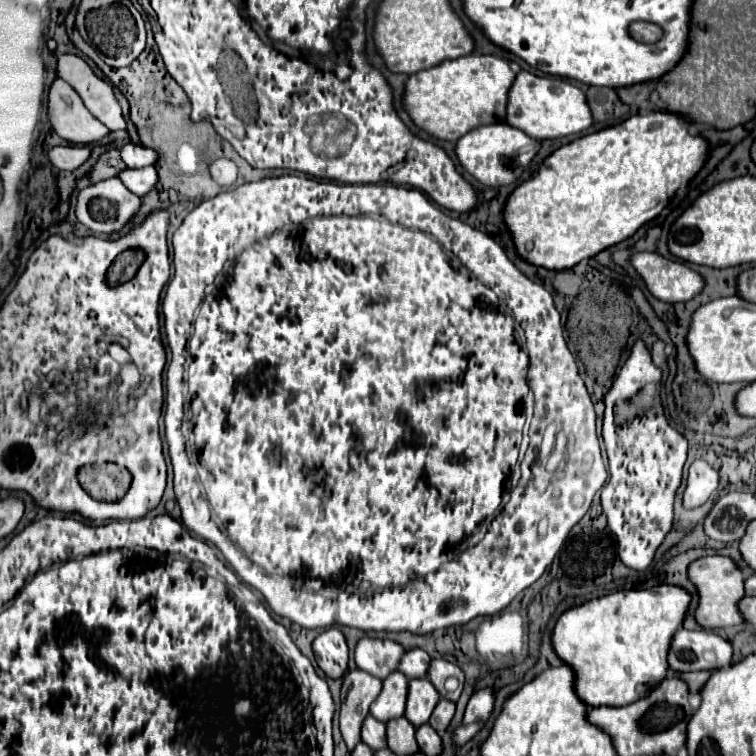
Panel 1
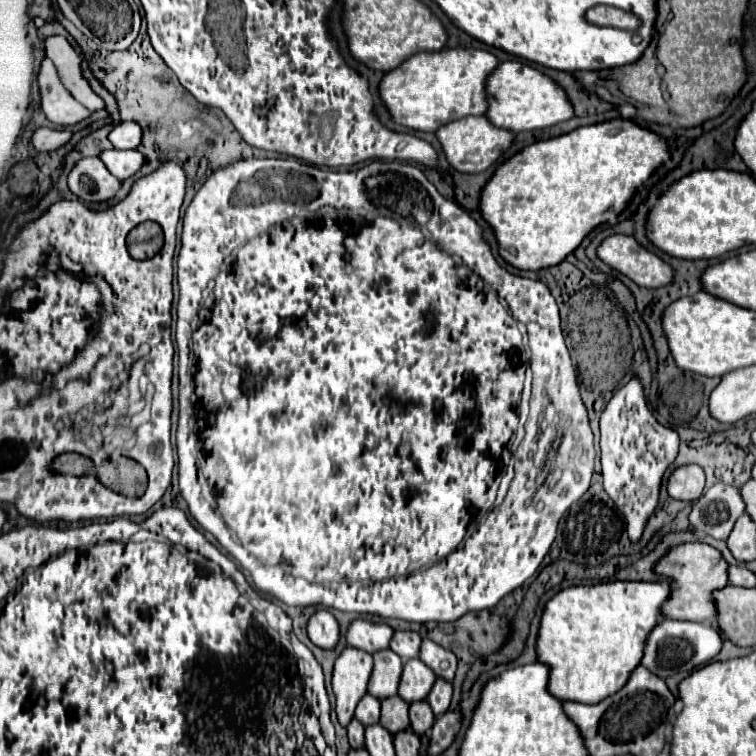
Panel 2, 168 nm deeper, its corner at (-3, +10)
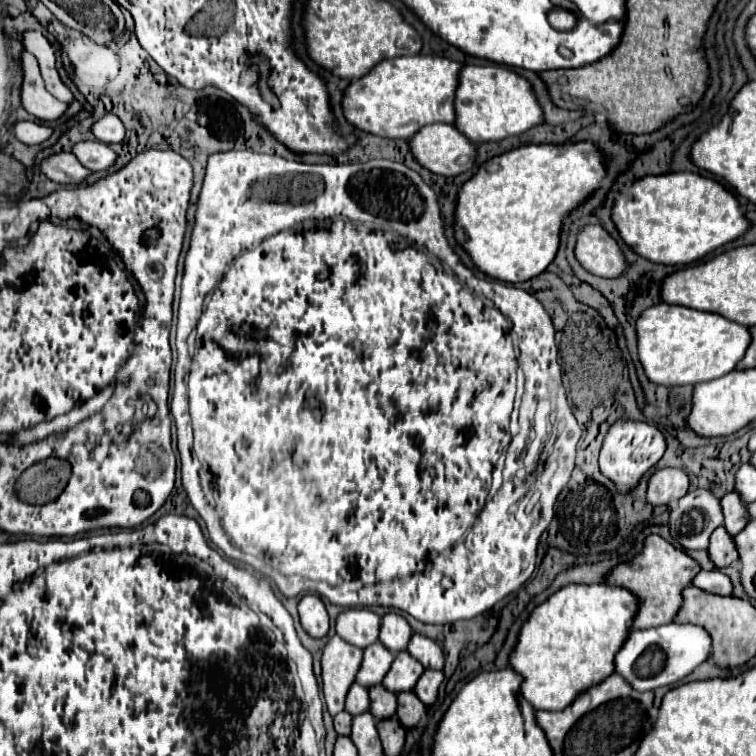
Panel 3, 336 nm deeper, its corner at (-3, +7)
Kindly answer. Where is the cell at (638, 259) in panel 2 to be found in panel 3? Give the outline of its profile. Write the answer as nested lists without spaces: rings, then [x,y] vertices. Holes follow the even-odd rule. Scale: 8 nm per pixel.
[[[585,225],[579,229],[575,257],[583,269],[599,277],[619,277],[627,269],[617,241],[601,225]]]

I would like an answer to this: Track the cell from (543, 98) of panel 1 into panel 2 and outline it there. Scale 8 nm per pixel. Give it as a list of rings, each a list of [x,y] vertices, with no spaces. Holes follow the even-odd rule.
[[[507,60],[497,66],[497,70],[491,74],[487,82],[487,94],[491,96],[489,96],[489,110],[485,116],[495,126],[507,128],[511,132],[541,130],[555,126],[559,122],[567,122],[575,116],[567,92],[553,78],[519,60]]]

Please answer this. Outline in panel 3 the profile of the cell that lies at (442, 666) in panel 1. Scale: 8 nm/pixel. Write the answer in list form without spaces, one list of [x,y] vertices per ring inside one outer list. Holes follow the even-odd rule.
[[[413,633],[411,641],[407,645],[407,651],[425,665],[425,669],[443,669],[445,663],[445,655],[439,649],[437,643],[433,643],[429,637]]]

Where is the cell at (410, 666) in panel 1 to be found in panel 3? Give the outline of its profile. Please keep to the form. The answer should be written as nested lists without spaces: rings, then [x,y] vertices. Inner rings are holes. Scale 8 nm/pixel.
[[[387,613],[381,619],[381,631],[379,631],[379,641],[391,651],[399,653],[407,649],[407,641],[411,639],[411,627],[409,623],[399,615],[399,613]]]

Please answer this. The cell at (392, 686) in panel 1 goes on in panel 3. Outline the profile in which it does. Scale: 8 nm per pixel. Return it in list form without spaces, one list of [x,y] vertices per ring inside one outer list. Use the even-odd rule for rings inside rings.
[[[379,641],[371,643],[363,649],[363,665],[359,667],[355,681],[363,687],[373,687],[383,681],[391,663],[393,663],[393,653],[385,649]]]

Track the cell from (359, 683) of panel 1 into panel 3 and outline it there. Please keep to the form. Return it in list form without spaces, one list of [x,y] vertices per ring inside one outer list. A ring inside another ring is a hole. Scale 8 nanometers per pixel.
[[[333,635],[323,647],[321,657],[321,679],[323,679],[323,699],[331,715],[345,709],[345,695],[355,681],[363,659],[363,651],[339,635]]]

